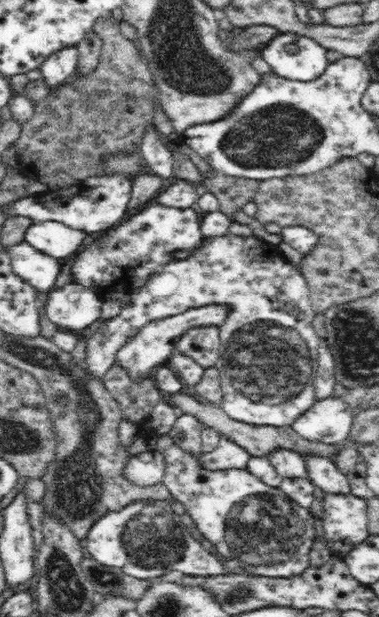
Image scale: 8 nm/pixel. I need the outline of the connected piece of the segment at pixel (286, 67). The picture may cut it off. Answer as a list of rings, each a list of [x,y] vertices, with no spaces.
[[[277,35],[261,51],[261,58],[277,76],[295,82],[318,79],[328,67],[325,47],[308,36]]]

